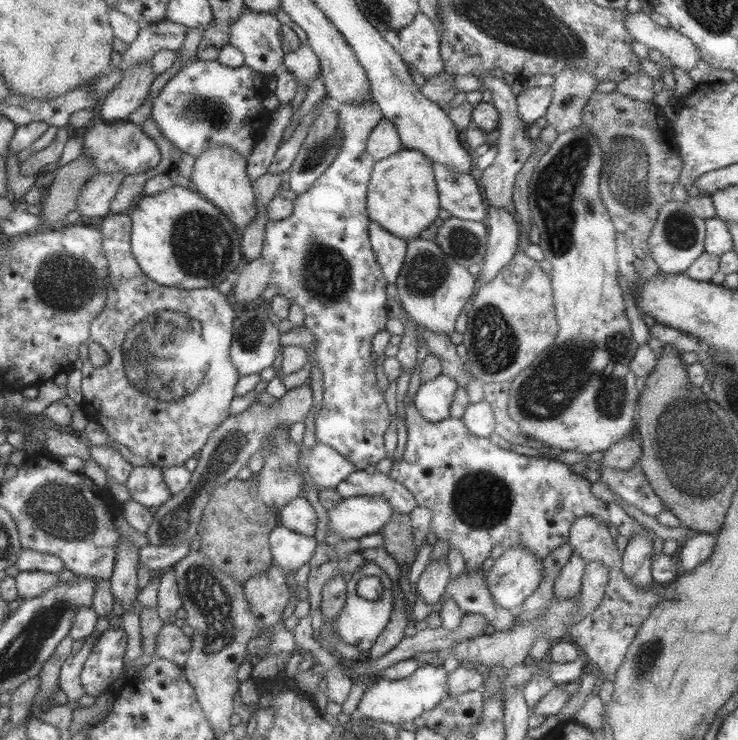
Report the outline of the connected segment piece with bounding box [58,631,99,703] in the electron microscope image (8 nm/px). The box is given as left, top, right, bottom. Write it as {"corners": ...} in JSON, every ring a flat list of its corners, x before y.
{"corners":[[93,632,84,639,83,646,75,653,70,654,61,664,59,672,58,688,65,693,68,702,78,703,79,698,85,695,79,682,79,674,86,656,89,654,91,647,95,644,98,632]]}

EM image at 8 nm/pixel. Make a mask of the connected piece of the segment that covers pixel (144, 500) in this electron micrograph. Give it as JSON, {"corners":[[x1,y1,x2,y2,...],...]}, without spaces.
{"corners":[[155,466,133,467,124,486,135,502,147,508,161,506,172,495,162,478,162,470]]}

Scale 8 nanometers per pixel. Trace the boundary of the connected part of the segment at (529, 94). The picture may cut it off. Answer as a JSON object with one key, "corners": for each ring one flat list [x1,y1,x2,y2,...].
{"corners":[[552,84,549,86,536,86,524,89,516,96,516,105,519,118,526,127,534,124,534,120,546,113,552,100]]}

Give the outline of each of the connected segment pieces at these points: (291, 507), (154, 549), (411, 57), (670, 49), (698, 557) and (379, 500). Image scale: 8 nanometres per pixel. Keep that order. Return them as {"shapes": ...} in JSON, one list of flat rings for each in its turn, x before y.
{"shapes":[[[303,495,288,501,279,510,279,522,289,530,303,536,315,536,315,524,317,522,315,511]],[[187,543,169,546,142,544,138,549,138,564,145,566,148,570,164,572,181,560,189,551]],[[421,11,415,13,409,24,399,30,388,30,382,37,405,64,412,64,423,78,445,73,440,57,440,34,437,26]],[[642,12,627,13,623,26,629,36,651,50,658,50,662,58,668,58,674,67,691,70,701,63,698,48,683,34,671,27,655,24]],[[694,531,678,551,680,572,693,570,695,566,705,562,715,545,716,535]],[[365,495,342,498,333,508,326,510,328,515,328,530,334,532,336,537,344,539,361,538,368,534,379,532,383,525,390,521,394,513,385,497,379,495]]]}

